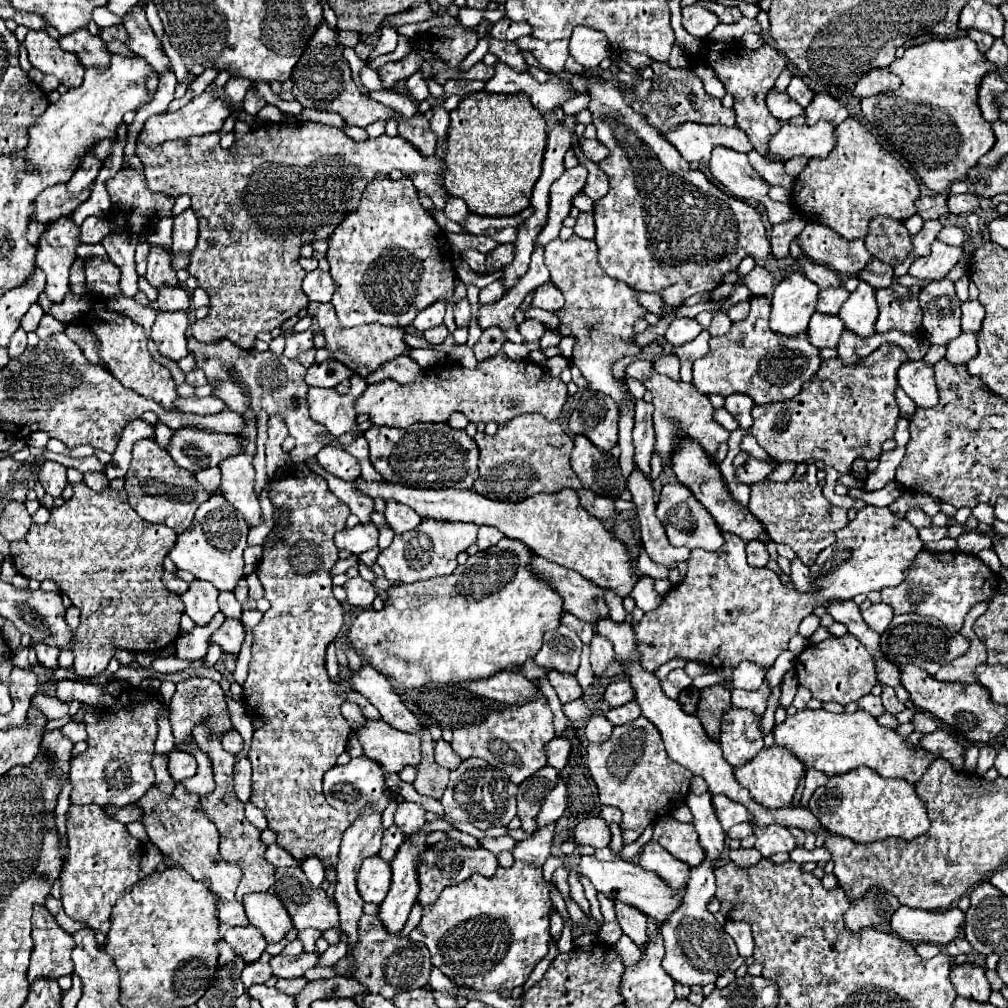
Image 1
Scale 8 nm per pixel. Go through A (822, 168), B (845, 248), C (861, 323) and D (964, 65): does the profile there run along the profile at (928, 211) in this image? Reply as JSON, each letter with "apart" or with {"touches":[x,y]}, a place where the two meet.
{"A":{"touches":[914,204]},"B":"apart","C":"apart","D":{"touches":[940,192]}}

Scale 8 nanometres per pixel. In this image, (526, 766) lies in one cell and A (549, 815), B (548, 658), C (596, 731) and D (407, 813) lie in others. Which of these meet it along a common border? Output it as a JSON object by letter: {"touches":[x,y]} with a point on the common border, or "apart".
{"A":"apart","B":"apart","C":"apart","D":"apart"}

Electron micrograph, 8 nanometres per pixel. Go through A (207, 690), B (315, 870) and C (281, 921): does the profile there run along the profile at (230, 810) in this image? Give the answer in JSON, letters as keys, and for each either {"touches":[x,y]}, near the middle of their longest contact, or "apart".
{"A":{"touches":[194,737]},"B":"apart","C":{"touches":[253,892]}}

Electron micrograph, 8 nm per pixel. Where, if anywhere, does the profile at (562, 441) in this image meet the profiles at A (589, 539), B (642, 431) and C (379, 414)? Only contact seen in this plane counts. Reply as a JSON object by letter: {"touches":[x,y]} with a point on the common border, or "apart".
{"A":{"touches":[540,492]},"B":"apart","C":{"touches":[530,412]}}

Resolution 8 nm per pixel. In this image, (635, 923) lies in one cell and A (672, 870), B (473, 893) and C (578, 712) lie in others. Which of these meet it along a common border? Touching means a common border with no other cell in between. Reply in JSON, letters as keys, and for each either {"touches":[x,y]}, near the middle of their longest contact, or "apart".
{"A":"apart","B":"apart","C":"apart"}

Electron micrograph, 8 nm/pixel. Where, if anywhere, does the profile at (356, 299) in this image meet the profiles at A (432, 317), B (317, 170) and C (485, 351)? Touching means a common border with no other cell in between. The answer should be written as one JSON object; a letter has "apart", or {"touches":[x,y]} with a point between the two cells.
{"A":{"touches":[427,308]},"B":{"touches":[359,203]},"C":"apart"}

